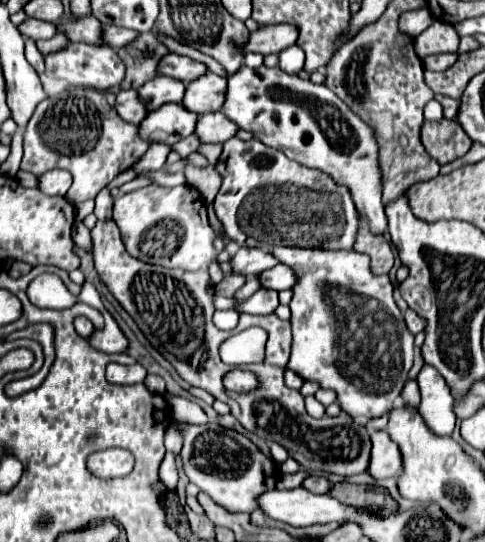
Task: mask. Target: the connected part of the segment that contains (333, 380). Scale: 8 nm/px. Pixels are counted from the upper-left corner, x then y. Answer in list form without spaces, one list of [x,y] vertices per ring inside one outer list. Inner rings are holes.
[[[276,247],[272,255],[300,277],[300,281],[296,281],[296,285],[292,287],[292,353],[286,369],[292,369],[304,381],[318,383],[322,389],[336,391],[336,401],[340,409],[354,419],[376,419],[390,413],[398,403],[404,383],[408,381],[414,351],[414,335],[406,329],[402,311],[396,307],[392,297],[392,279],[388,275],[374,275],[370,271],[370,257],[356,251]]]

